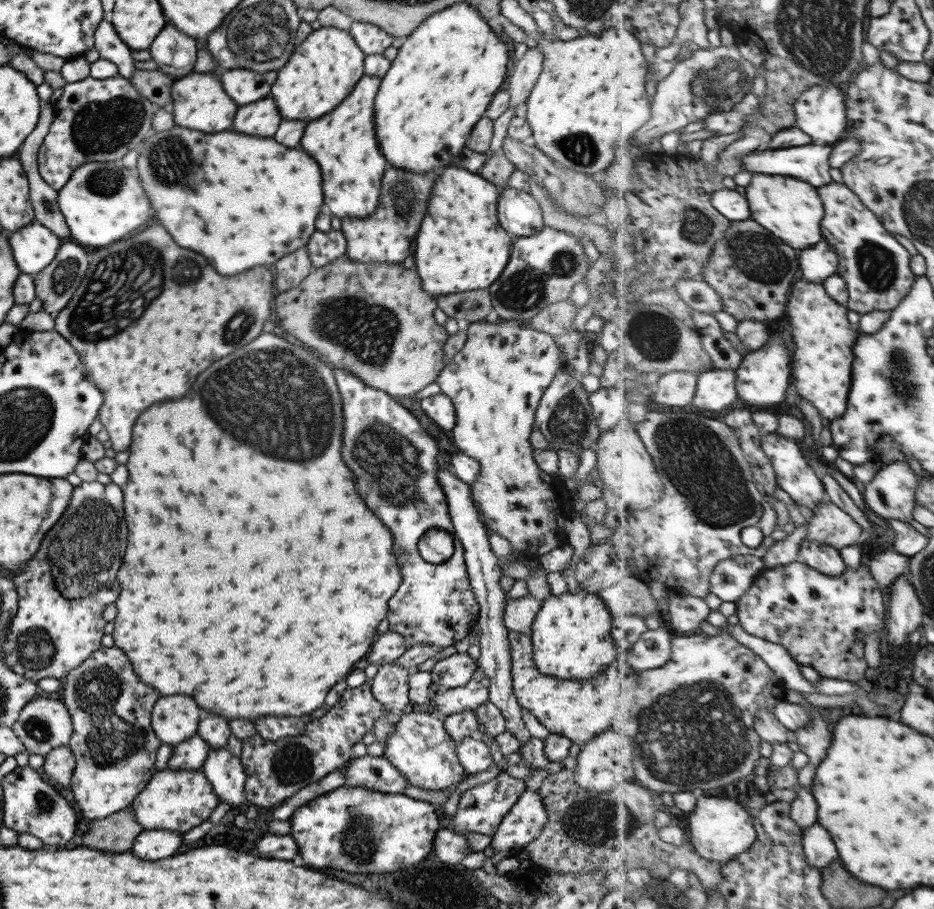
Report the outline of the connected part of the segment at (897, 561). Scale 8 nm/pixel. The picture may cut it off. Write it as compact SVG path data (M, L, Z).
M894 549L877 553L870 561L870 569L882 588L890 586L891 579L902 574L910 575L911 556L905 556Z

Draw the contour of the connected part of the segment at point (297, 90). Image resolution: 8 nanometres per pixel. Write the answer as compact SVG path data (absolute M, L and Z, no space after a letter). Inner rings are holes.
M320 27L294 46L287 64L277 70L271 98L285 120L315 120L331 112L365 74L365 55L348 33L335 27ZM299 48L299 50L297 50Z

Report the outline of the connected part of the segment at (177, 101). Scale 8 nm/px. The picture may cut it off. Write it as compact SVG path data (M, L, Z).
M190 72L184 77L174 79L170 88L170 97L172 102L169 109L176 126L199 130L199 132L227 130L237 110L233 100L229 100L229 96L221 90L219 80L215 80L211 74Z

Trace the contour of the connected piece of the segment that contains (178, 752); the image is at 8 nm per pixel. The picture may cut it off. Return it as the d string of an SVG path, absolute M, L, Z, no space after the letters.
M195 734L172 746L172 753L166 768L169 770L197 770L203 764L209 751L209 746Z

